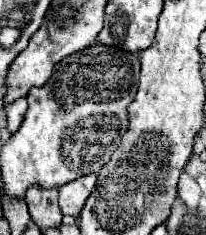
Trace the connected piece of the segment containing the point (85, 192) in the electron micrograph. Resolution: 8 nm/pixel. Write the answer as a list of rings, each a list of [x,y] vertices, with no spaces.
[[[85,175],[81,179],[75,179],[63,187],[59,187],[59,207],[63,211],[63,215],[73,215],[77,217],[87,201],[87,197],[91,195],[93,187],[95,187],[97,175]]]

